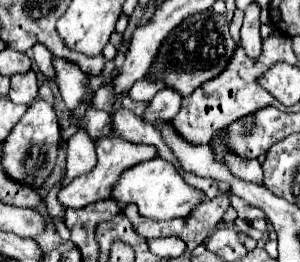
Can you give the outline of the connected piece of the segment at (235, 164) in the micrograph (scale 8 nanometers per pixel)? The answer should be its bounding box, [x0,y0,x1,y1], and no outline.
[224,150,262,184]

